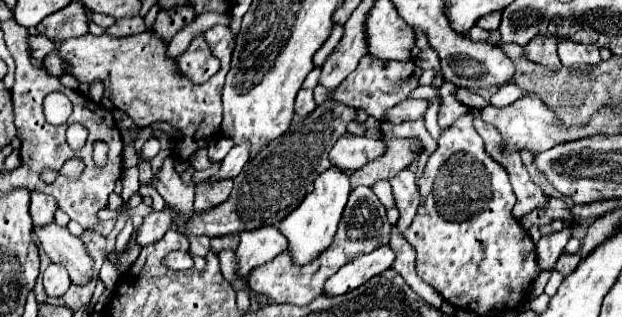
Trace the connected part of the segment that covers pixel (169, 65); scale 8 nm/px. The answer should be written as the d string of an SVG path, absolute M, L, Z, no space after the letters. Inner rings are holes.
M213 25L203 35L213 55L221 61L221 69L201 85L181 75L181 71L177 69L177 59L167 55L167 43L159 39L153 31L123 39L109 35L95 37L91 33L77 39L65 39L61 47L57 47L43 59L43 65L55 77L65 71L73 73L79 83L91 83L95 79L101 79L105 83L105 95L111 97L113 105L127 113L137 127L147 127L155 121L167 121L173 129L181 133L173 149L175 159L189 161L197 149L203 149L213 141L213 135L221 133L221 89L229 71L229 61L235 45L235 35L225 25ZM63 61L69 61L69 65L65 65Z

